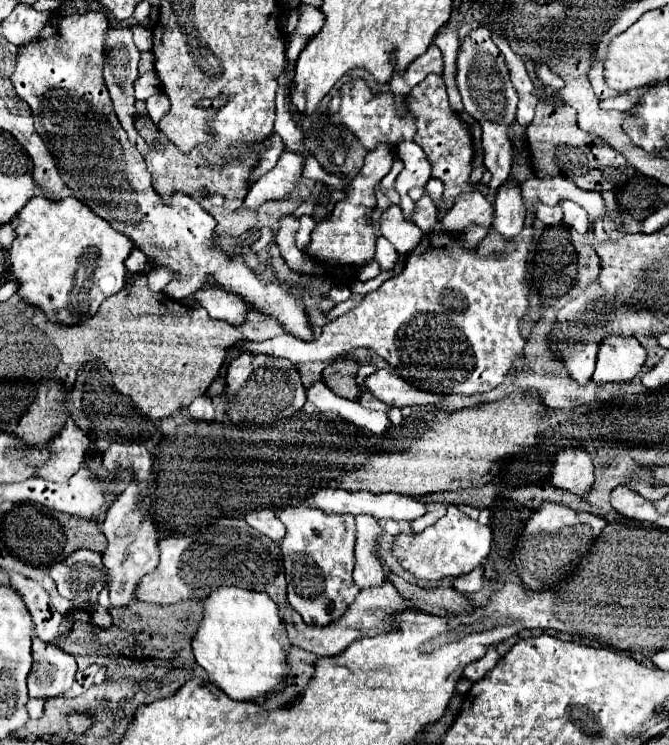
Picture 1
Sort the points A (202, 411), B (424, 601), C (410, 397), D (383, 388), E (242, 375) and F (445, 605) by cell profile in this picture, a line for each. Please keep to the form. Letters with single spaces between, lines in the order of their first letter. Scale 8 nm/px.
A
B F
C D
E

